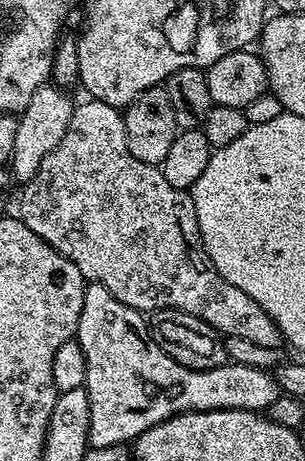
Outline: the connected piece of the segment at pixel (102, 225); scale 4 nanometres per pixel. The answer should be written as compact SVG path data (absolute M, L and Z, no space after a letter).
M84 99L81 105L79 102L70 115L70 127L66 131L66 135L62 135L62 143L58 143L58 147L54 147L54 151L50 151L50 155L46 155L46 159L42 159L42 167L38 167L34 179L26 182L23 189L24 194L20 197L20 210L18 210L20 220L26 223L26 227L30 227L30 231L34 231L34 235L38 235L46 243L50 243L50 247L54 247L63 257L70 259L70 263L74 263L74 267L78 267L78 271L82 271L85 282L106 287L106 291L110 291L110 295L114 295L114 299L135 309L141 311L155 311L157 309L186 311L205 321L211 329L215 329L224 337L241 337L242 339L250 339L250 343L258 343L262 347L281 348L280 328L273 323L270 315L266 315L266 311L262 311L262 307L258 307L258 303L254 303L254 299L250 299L246 295L246 291L238 291L238 287L234 287L229 281L226 281L209 259L208 252L204 249L200 238L200 228L191 192L186 189L170 187L170 183L166 183L164 178L163 168L150 163L142 163L142 159L134 159L134 155L130 155L130 147L126 147L124 115L117 106L107 105L95 99Z

